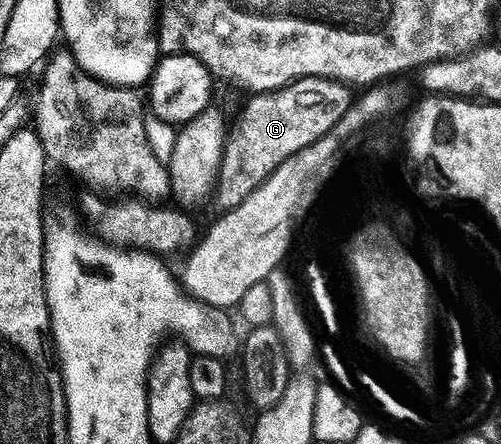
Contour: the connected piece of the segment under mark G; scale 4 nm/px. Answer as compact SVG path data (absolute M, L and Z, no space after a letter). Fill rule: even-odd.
M301 79L298 83L283 87L281 91L255 94L251 98L254 100L247 105L242 120L235 127L233 124L226 141L222 171L218 174L219 183L216 187L216 199L222 202L221 210L223 212L236 210L239 202L245 201L252 196L254 190L268 182L284 161L327 138L337 128L342 118L352 111L350 91L351 88L347 84L335 83L333 79Z

